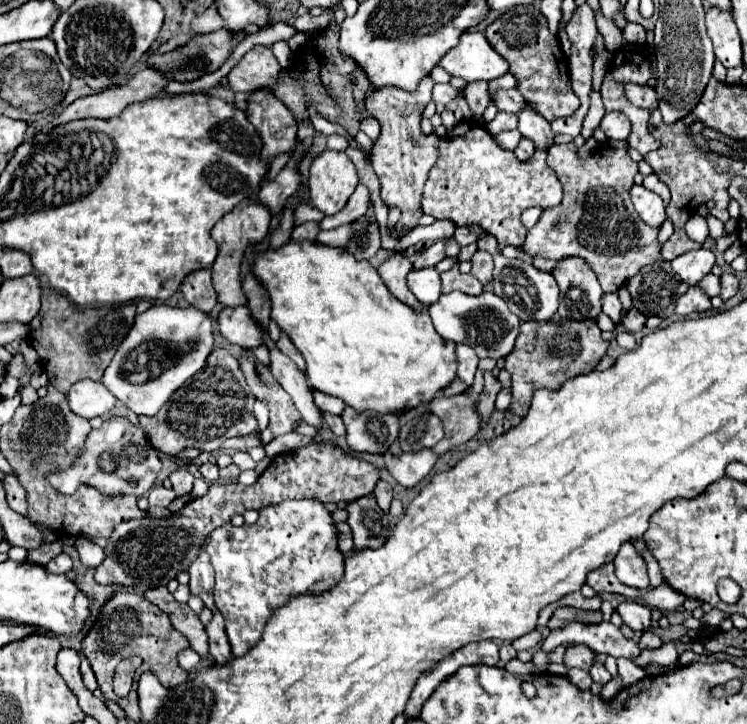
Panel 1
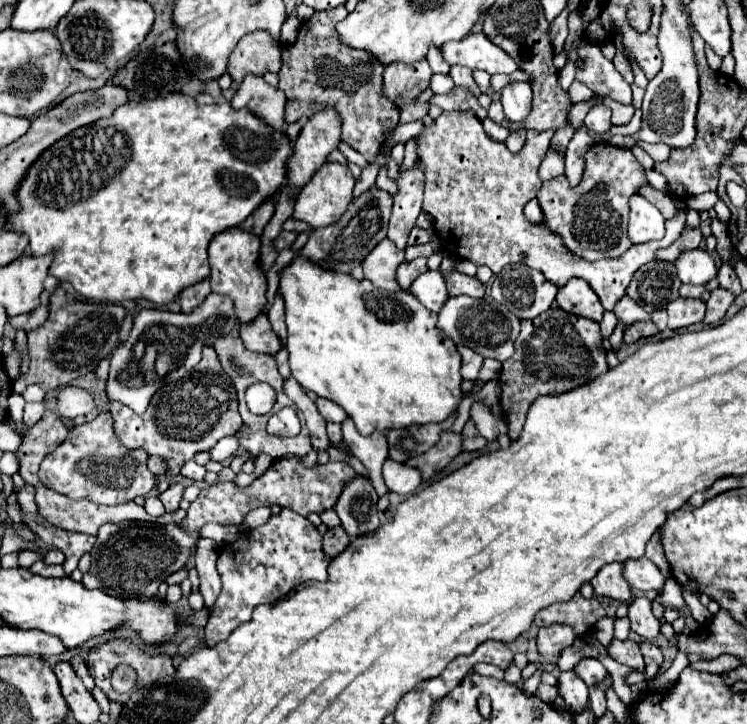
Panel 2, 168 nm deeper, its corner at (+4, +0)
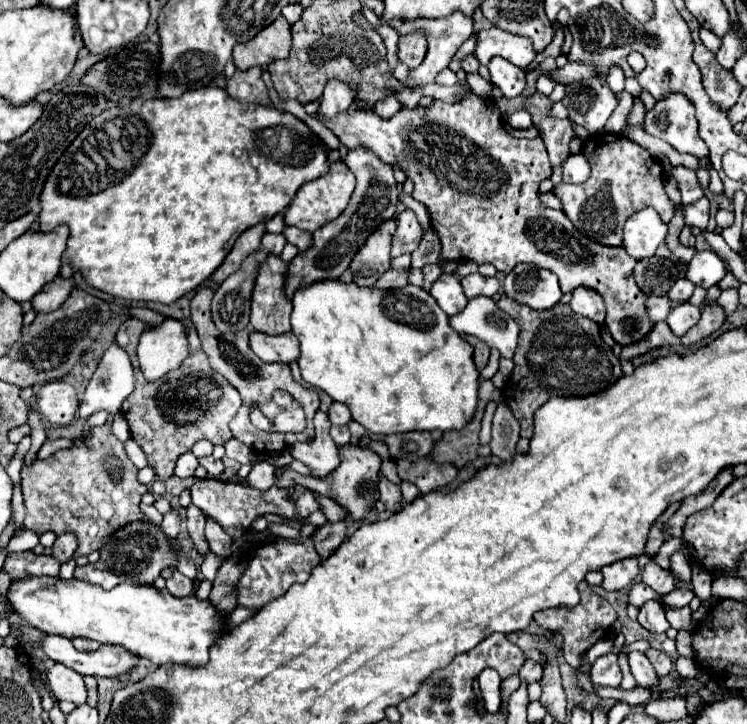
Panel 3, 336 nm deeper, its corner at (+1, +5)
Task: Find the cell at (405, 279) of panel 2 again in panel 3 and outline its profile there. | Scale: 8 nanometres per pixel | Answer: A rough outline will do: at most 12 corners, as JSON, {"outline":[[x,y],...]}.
{"outline":[[387,270],[377,288],[391,290],[407,286],[409,270]]}

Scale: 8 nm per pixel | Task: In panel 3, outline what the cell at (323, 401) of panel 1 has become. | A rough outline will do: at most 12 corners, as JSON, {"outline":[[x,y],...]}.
{"outline":[[333,402],[327,414],[337,426],[351,420],[349,408]]}

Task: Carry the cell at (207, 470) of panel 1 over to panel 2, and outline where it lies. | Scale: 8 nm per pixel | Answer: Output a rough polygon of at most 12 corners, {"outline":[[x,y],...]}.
{"outline":[[194,459],[182,465],[180,475],[202,481],[206,469]]}

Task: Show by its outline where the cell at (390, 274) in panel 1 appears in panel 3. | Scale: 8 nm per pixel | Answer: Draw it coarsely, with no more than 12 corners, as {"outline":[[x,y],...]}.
{"outline":[[395,220],[383,222],[349,270],[359,286],[375,286],[391,268]]}

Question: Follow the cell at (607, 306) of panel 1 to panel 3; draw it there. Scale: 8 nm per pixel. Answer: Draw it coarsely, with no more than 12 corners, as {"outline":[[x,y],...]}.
{"outline":[[647,298],[645,308],[651,320],[665,320],[671,312],[669,298]]}

